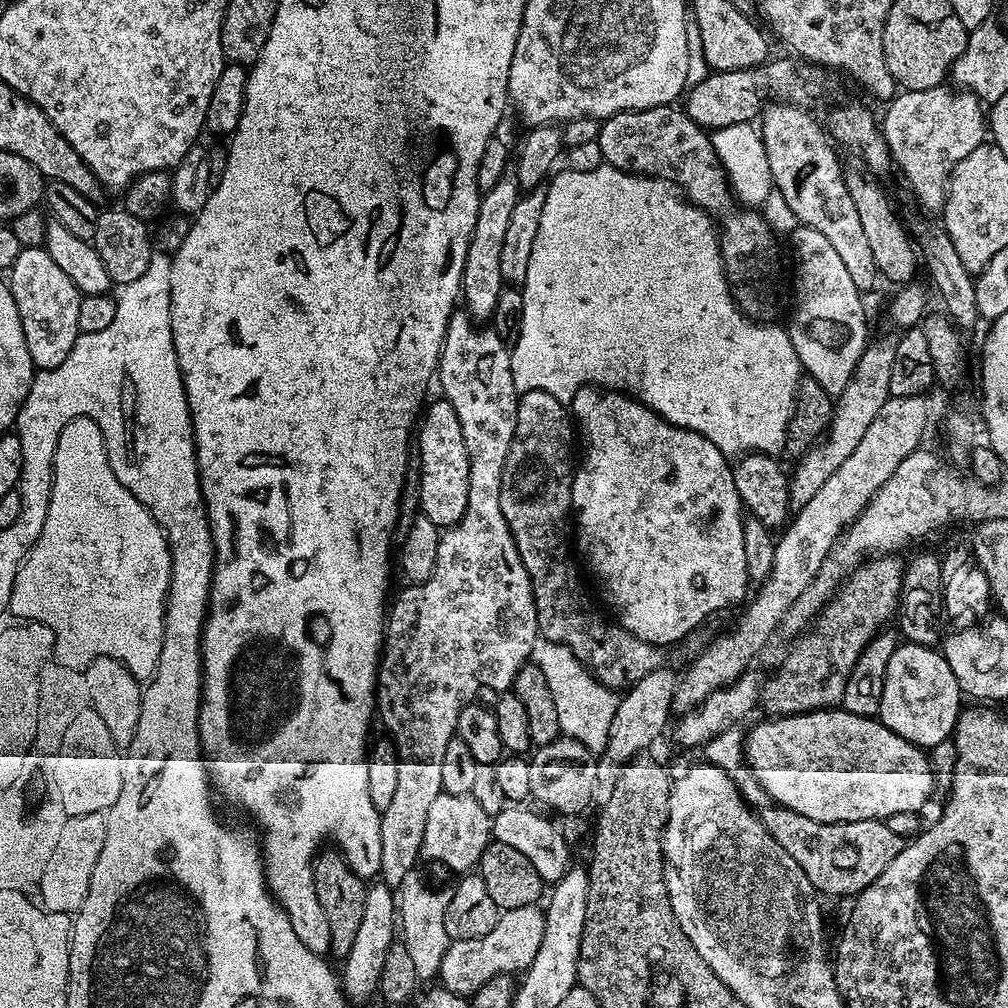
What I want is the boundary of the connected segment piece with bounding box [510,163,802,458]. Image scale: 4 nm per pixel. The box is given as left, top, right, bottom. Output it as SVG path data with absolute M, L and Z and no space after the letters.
M601 163L600 168L588 168L585 172L560 172L551 177L547 185L546 206L542 210L542 222L538 225L538 238L534 238L534 251L530 254L530 267L522 285L524 294L544 300L544 320L522 320L522 326L540 326L530 350L510 350L512 366L532 364L532 372L540 372L540 378L548 378L552 372L558 380L564 380L564 370L576 362L592 362L614 370L624 370L633 379L630 390L647 403L665 403L678 412L684 412L684 420L692 420L692 430L703 436L732 436L732 458L749 453L776 454L788 443L788 423L796 408L796 391L800 388L802 369L794 350L794 342L788 337L787 327L776 322L757 322L740 311L728 287L728 275L724 273L724 260L720 256L718 224L703 208L692 204L678 191L676 185L654 176L642 176L635 172L620 172L617 168Z

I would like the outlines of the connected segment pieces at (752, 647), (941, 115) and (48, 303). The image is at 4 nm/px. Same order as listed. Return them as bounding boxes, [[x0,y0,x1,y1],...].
[[672,396,928,714],[880,84,988,211],[6,247,82,370]]

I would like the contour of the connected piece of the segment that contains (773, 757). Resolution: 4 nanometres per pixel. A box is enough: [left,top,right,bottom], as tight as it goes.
[746,710,937,822]

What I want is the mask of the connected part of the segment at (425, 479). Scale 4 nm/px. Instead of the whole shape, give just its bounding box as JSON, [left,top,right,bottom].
[418,398,470,529]

